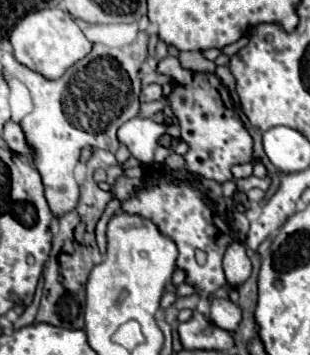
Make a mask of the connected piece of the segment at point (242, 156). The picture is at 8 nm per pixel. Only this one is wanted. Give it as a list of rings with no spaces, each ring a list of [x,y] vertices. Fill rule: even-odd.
[[[173,55],[161,59],[157,71],[173,79],[173,93],[167,101],[179,119],[181,139],[189,143],[189,151],[185,155],[187,169],[203,179],[213,179],[217,183],[231,181],[233,165],[253,161],[253,139],[233,111],[233,101],[225,85],[213,73],[185,71]]]

